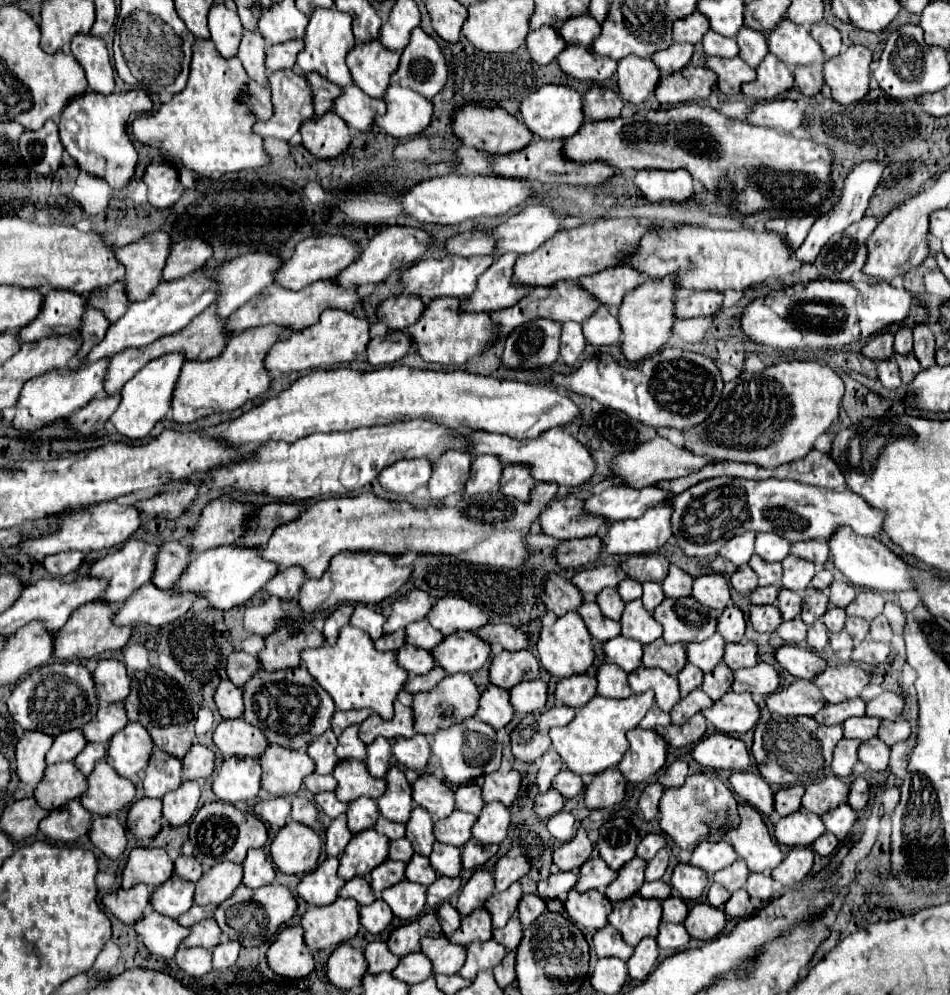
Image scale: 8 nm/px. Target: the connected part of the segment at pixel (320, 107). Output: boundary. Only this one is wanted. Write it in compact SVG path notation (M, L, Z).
M305 74L305 78L309 80L311 88L313 88L313 94L315 94L315 114L317 116L323 116L327 112L333 110L333 104L335 100L341 96L341 88L337 88L335 84L329 84L329 80L325 80L323 76L317 76L317 74Z

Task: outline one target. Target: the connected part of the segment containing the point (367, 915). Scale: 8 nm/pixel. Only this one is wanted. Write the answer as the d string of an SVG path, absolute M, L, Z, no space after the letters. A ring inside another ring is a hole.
M375 900L369 906L361 906L361 924L371 934L381 934L393 920L393 912L389 912L389 906L383 900Z

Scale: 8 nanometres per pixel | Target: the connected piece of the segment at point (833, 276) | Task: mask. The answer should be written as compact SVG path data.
M861 218L845 232L839 232L825 244L817 256L817 270L829 280L851 280L855 272L865 264L865 240L875 230L875 218Z

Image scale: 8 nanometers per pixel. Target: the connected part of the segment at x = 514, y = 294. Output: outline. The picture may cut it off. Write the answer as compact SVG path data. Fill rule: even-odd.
M501 256L501 260L495 260L487 272L483 272L477 280L477 288L471 296L461 300L459 310L461 312L493 312L501 308L509 308L521 300L525 292L531 288L513 288L509 284L509 276L513 272L517 256Z

